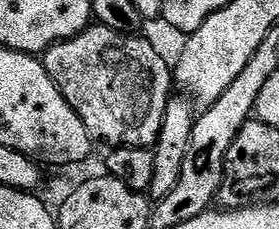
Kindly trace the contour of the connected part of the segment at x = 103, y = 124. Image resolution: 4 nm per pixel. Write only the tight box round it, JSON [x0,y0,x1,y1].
[43,24,175,148]

